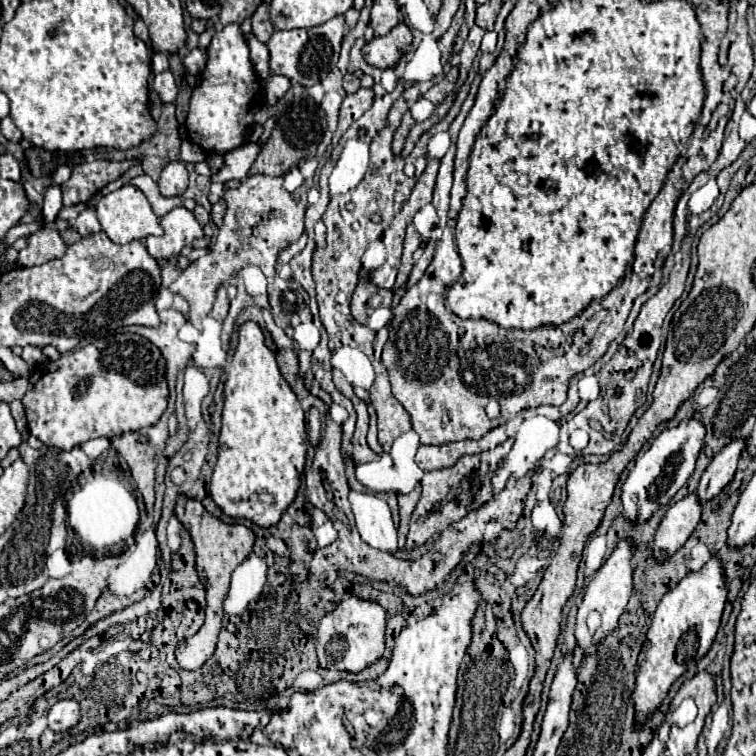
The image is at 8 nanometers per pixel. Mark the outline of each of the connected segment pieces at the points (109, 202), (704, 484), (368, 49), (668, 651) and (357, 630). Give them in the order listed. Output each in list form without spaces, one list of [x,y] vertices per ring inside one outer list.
[[[124,185],[124,187],[108,193],[106,197],[102,197],[96,205],[96,213],[98,213],[98,221],[104,229],[104,233],[114,243],[128,243],[134,239],[142,241],[148,235],[162,235],[162,227],[158,223],[158,217],[152,211],[146,195],[134,185]]]
[[[744,439],[730,443],[730,447],[724,447],[706,467],[704,475],[700,477],[700,483],[696,487],[696,497],[700,503],[706,503],[714,499],[734,477],[736,465],[740,461],[740,453],[744,447]]]
[[[398,23],[398,27],[390,31],[390,35],[374,37],[370,43],[366,43],[362,55],[368,65],[378,69],[388,69],[396,67],[396,63],[408,51],[410,43],[412,43],[412,31],[404,23]]]
[[[710,559],[700,571],[688,573],[674,589],[670,589],[662,601],[658,603],[658,609],[652,617],[652,625],[648,629],[646,641],[638,653],[636,663],[636,689],[632,693],[634,703],[634,723],[638,727],[644,727],[646,721],[654,715],[654,711],[662,705],[662,701],[668,695],[670,685],[686,671],[684,663],[676,663],[674,653],[680,637],[694,629],[698,635],[698,659],[704,657],[716,637],[722,609],[726,603],[726,585],[724,585],[724,571],[722,563],[718,559]]]
[[[354,595],[344,599],[334,611],[326,613],[320,619],[316,633],[320,667],[330,671],[350,671],[350,673],[364,671],[366,667],[376,663],[384,653],[384,629],[386,629],[386,613],[378,603],[364,601]]]

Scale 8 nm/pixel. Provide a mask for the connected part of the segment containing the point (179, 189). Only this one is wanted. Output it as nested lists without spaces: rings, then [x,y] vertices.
[[[174,161],[174,163],[166,165],[162,169],[160,179],[158,179],[158,187],[160,187],[160,193],[164,197],[182,195],[186,191],[186,187],[188,187],[188,171],[186,171],[184,163]]]

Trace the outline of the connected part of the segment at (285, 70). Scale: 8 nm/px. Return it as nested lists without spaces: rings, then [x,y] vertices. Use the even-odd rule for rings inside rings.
[[[344,17],[330,19],[324,25],[312,27],[310,35],[308,35],[308,29],[274,31],[270,41],[266,43],[270,49],[270,69],[274,75],[286,75],[294,83],[310,87],[310,85],[318,83],[322,79],[322,75],[326,75],[338,61],[342,37],[344,37]],[[328,57],[330,57],[330,69],[328,69]]]

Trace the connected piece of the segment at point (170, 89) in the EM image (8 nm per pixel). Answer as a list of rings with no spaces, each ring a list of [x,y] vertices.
[[[170,71],[154,75],[154,91],[160,95],[160,99],[164,103],[174,103],[178,89],[176,89],[176,83],[174,83],[174,77]]]

